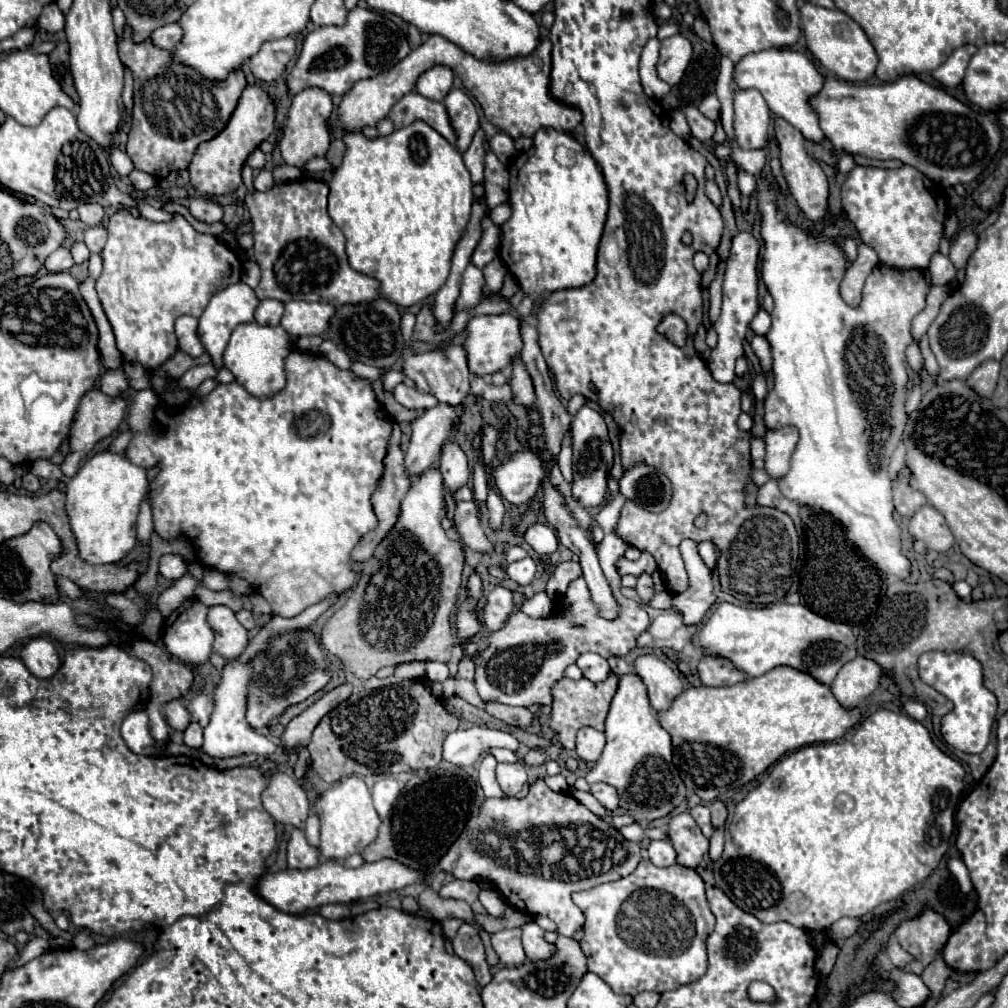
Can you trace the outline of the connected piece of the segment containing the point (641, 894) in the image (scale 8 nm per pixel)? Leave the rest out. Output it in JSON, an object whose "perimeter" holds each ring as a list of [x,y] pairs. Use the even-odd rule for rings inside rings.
{"perimeter":[[[645,858],[629,876],[619,878],[617,882],[599,884],[591,890],[577,892],[573,900],[585,914],[585,924],[583,924],[585,934],[581,940],[581,948],[583,954],[587,956],[587,968],[595,972],[603,982],[607,982],[613,992],[627,996],[635,996],[645,990],[663,994],[667,990],[675,990],[679,986],[699,980],[707,970],[705,940],[715,929],[716,923],[711,910],[705,913],[701,908],[699,898],[705,898],[705,886],[695,870],[689,870],[679,864],[673,864],[669,868],[659,868]]]}

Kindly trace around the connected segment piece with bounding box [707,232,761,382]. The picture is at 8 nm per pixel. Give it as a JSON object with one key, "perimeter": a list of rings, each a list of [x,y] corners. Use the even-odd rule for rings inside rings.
{"perimeter":[[[739,232],[733,238],[731,254],[727,258],[725,278],[723,278],[723,314],[713,324],[713,328],[719,334],[717,348],[711,350],[711,358],[707,360],[709,370],[715,380],[719,382],[733,382],[735,378],[735,360],[743,356],[743,340],[749,330],[751,320],[755,318],[755,312],[761,310],[759,304],[759,276],[757,276],[757,262],[759,262],[759,240],[751,232]]]}

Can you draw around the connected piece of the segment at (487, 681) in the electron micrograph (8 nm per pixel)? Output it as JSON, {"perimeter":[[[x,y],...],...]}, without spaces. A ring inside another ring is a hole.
{"perimeter":[[[617,494],[611,504],[603,506],[595,516],[603,528],[605,538],[596,552],[601,569],[609,580],[613,594],[619,602],[619,616],[615,620],[603,620],[597,616],[597,608],[589,598],[583,576],[569,582],[565,596],[557,602],[557,614],[547,618],[531,618],[523,612],[515,612],[507,618],[505,626],[487,638],[487,648],[473,658],[475,662],[475,686],[483,700],[499,700],[513,706],[551,706],[551,684],[565,676],[565,668],[575,664],[583,652],[599,652],[603,658],[627,656],[637,646],[637,638],[649,626],[649,616],[641,604],[621,594],[621,574],[617,562],[623,558],[629,544],[617,536],[615,528],[625,498]]]}

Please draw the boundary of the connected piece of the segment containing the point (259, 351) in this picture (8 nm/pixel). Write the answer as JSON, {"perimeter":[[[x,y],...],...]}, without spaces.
{"perimeter":[[[257,322],[241,324],[233,330],[231,340],[223,352],[223,364],[235,380],[257,398],[271,398],[279,394],[287,384],[285,358],[291,352],[291,336],[281,326],[261,326]]]}

